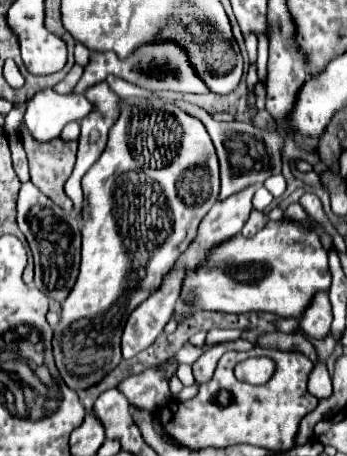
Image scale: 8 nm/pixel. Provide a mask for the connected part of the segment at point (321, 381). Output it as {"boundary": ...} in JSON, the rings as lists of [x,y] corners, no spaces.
{"boundary":[[[327,367],[325,371],[311,371],[309,375],[309,393],[315,395],[317,399],[323,399],[323,397],[329,397],[331,395],[331,377],[327,373]]]}

